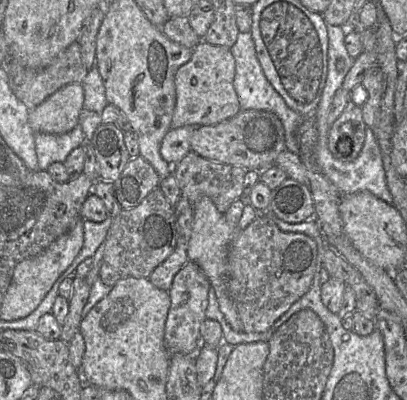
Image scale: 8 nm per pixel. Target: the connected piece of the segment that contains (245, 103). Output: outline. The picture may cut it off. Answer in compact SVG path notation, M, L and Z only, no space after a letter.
M240 32L230 51L235 60L234 89L238 96L240 110L261 110L275 114L284 128L286 148L294 154L299 154L298 127L302 123L302 118L287 106L284 99L267 80L258 61L255 44L250 32Z

